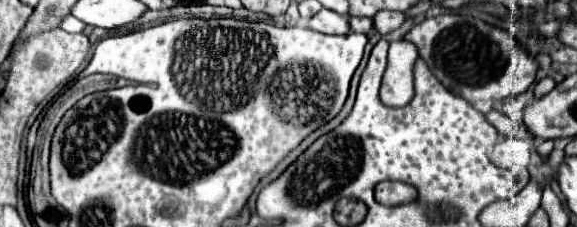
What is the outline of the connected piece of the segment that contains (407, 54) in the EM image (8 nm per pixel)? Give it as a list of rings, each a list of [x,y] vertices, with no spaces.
[[[402,39],[392,41],[388,49],[388,69],[382,79],[380,99],[388,107],[402,107],[414,97],[412,67],[418,57],[414,43]]]

